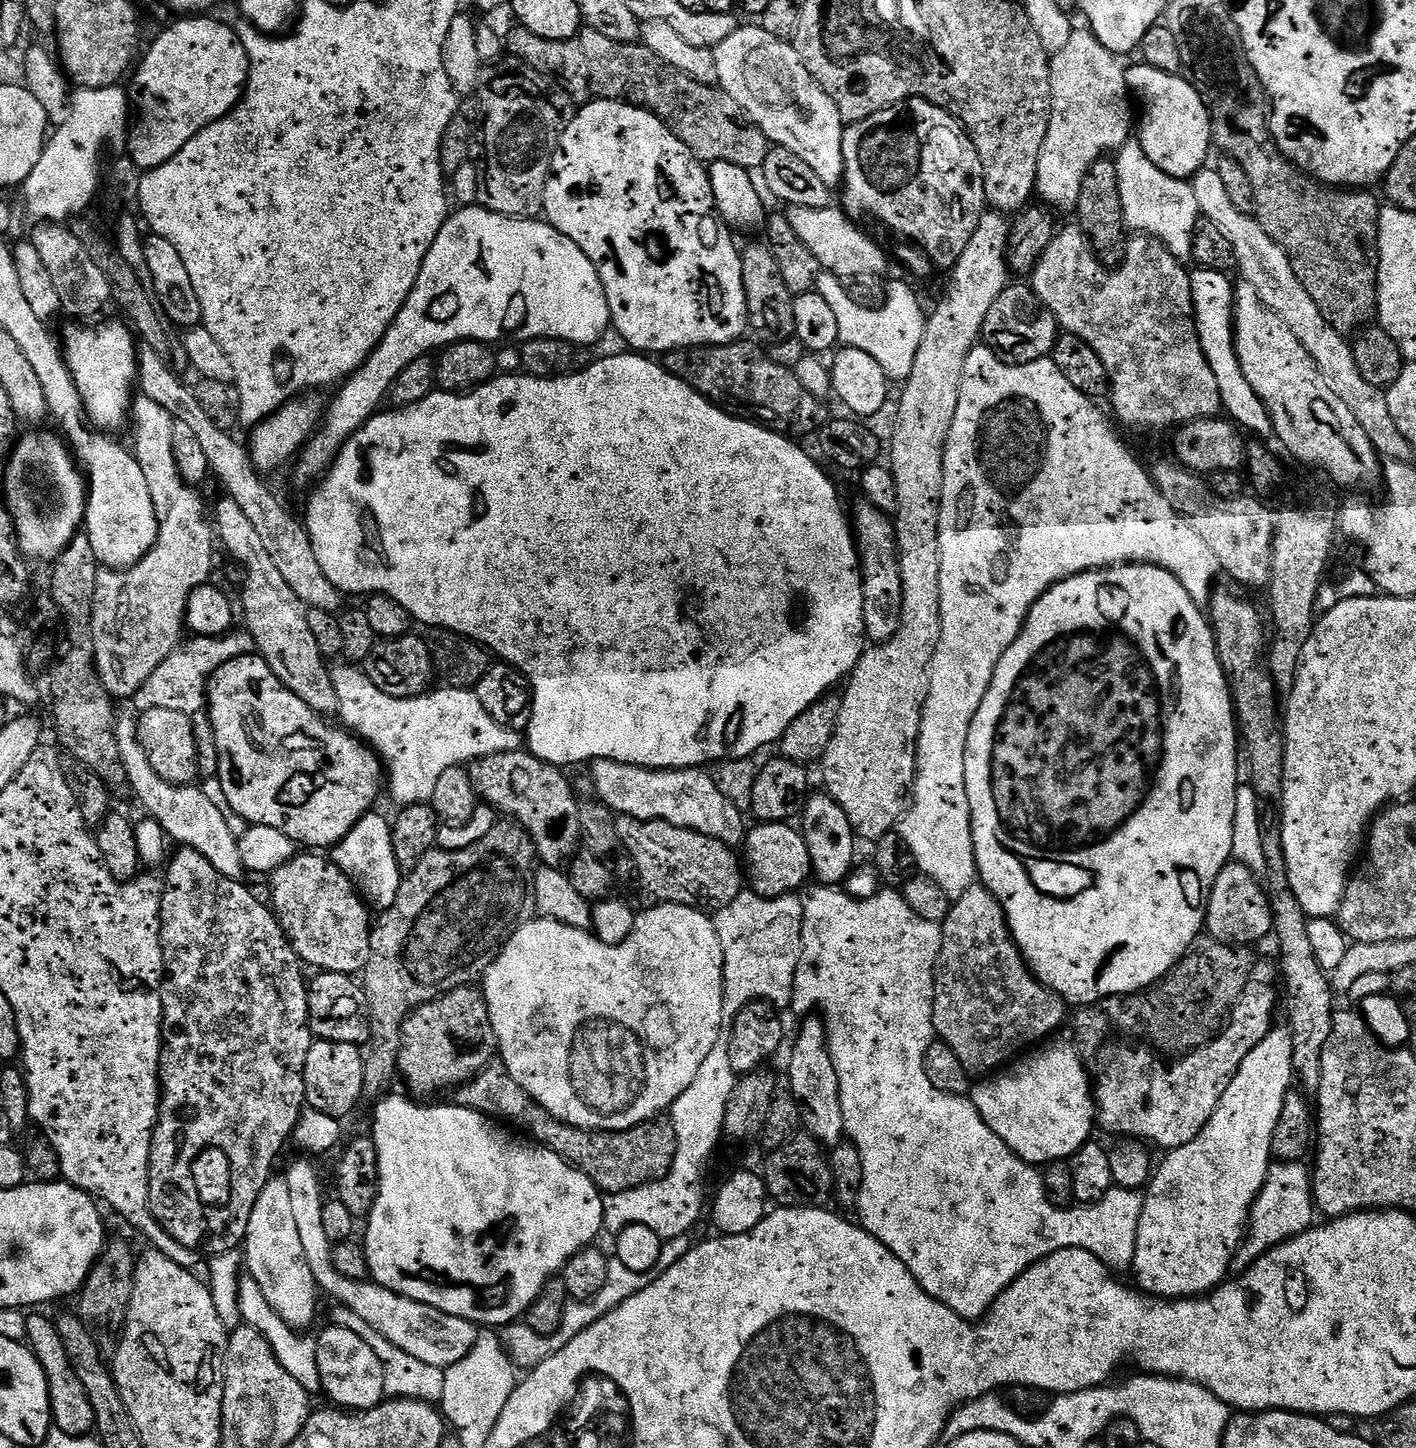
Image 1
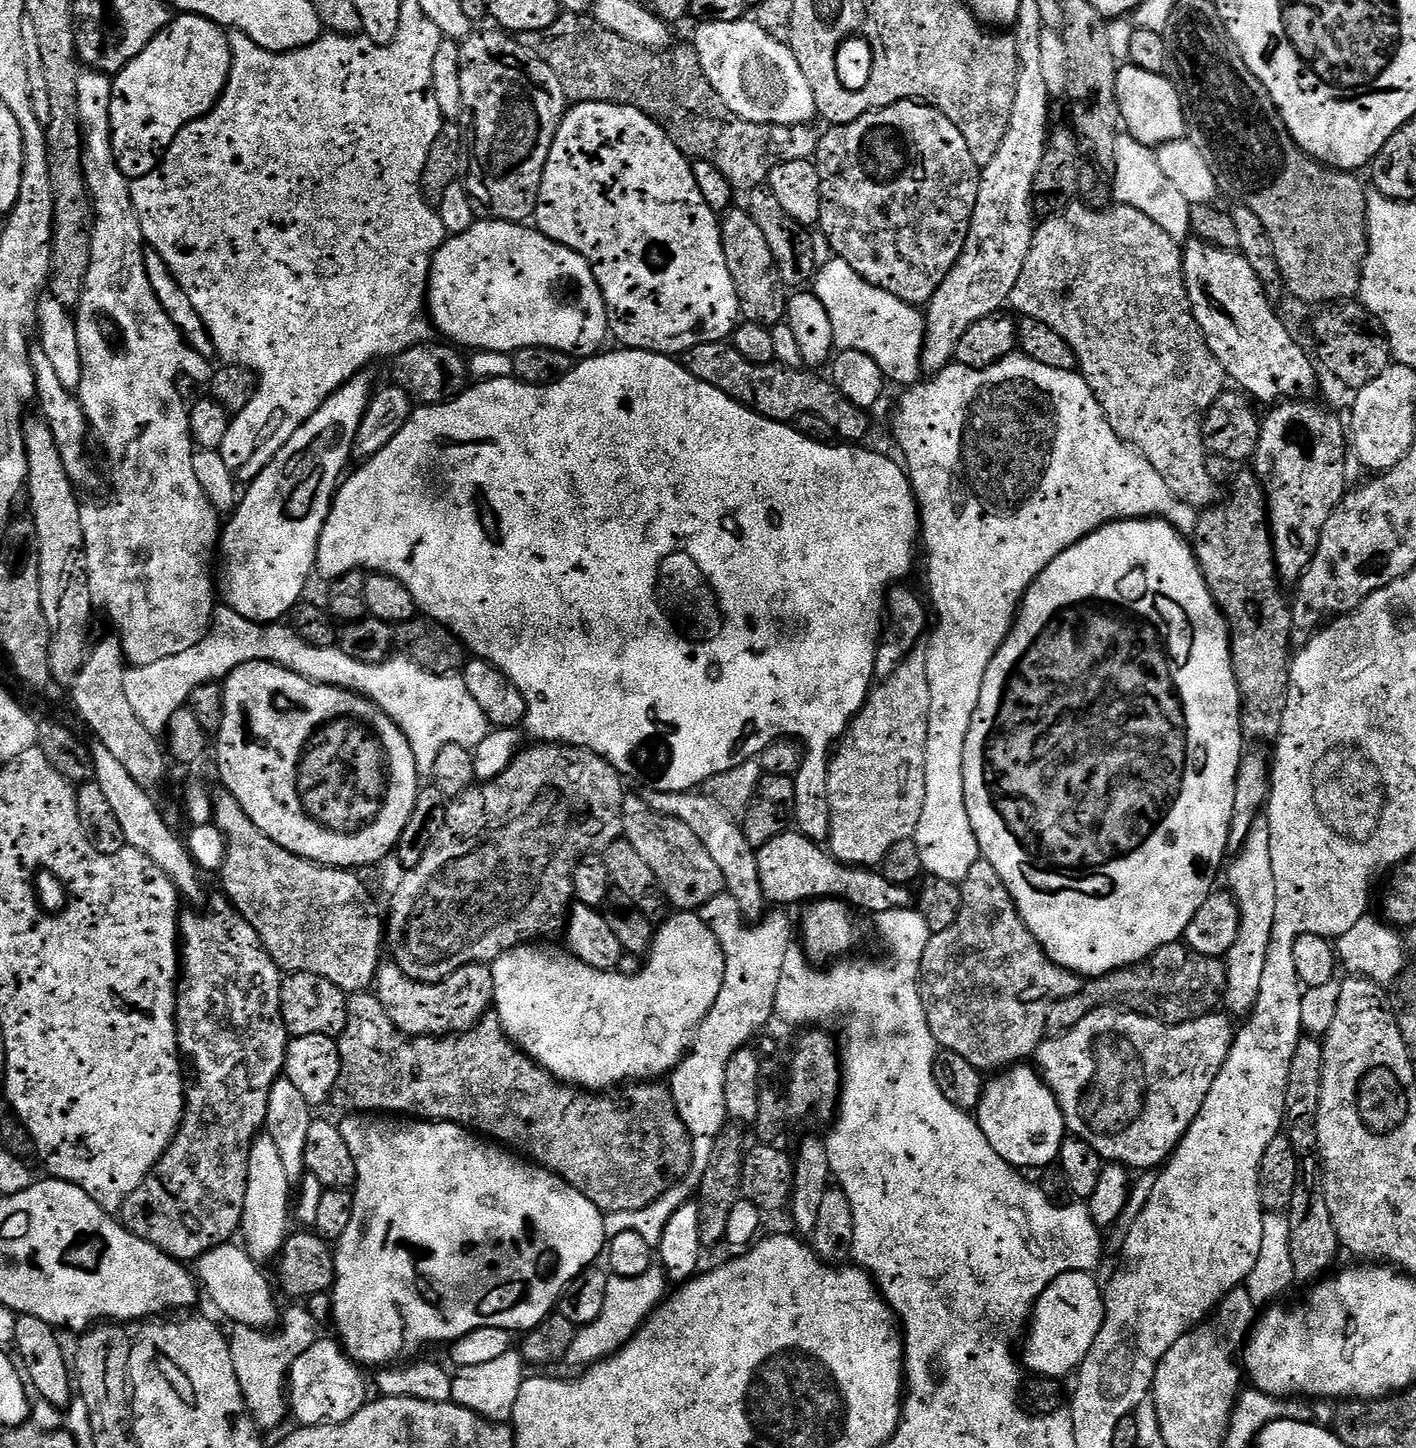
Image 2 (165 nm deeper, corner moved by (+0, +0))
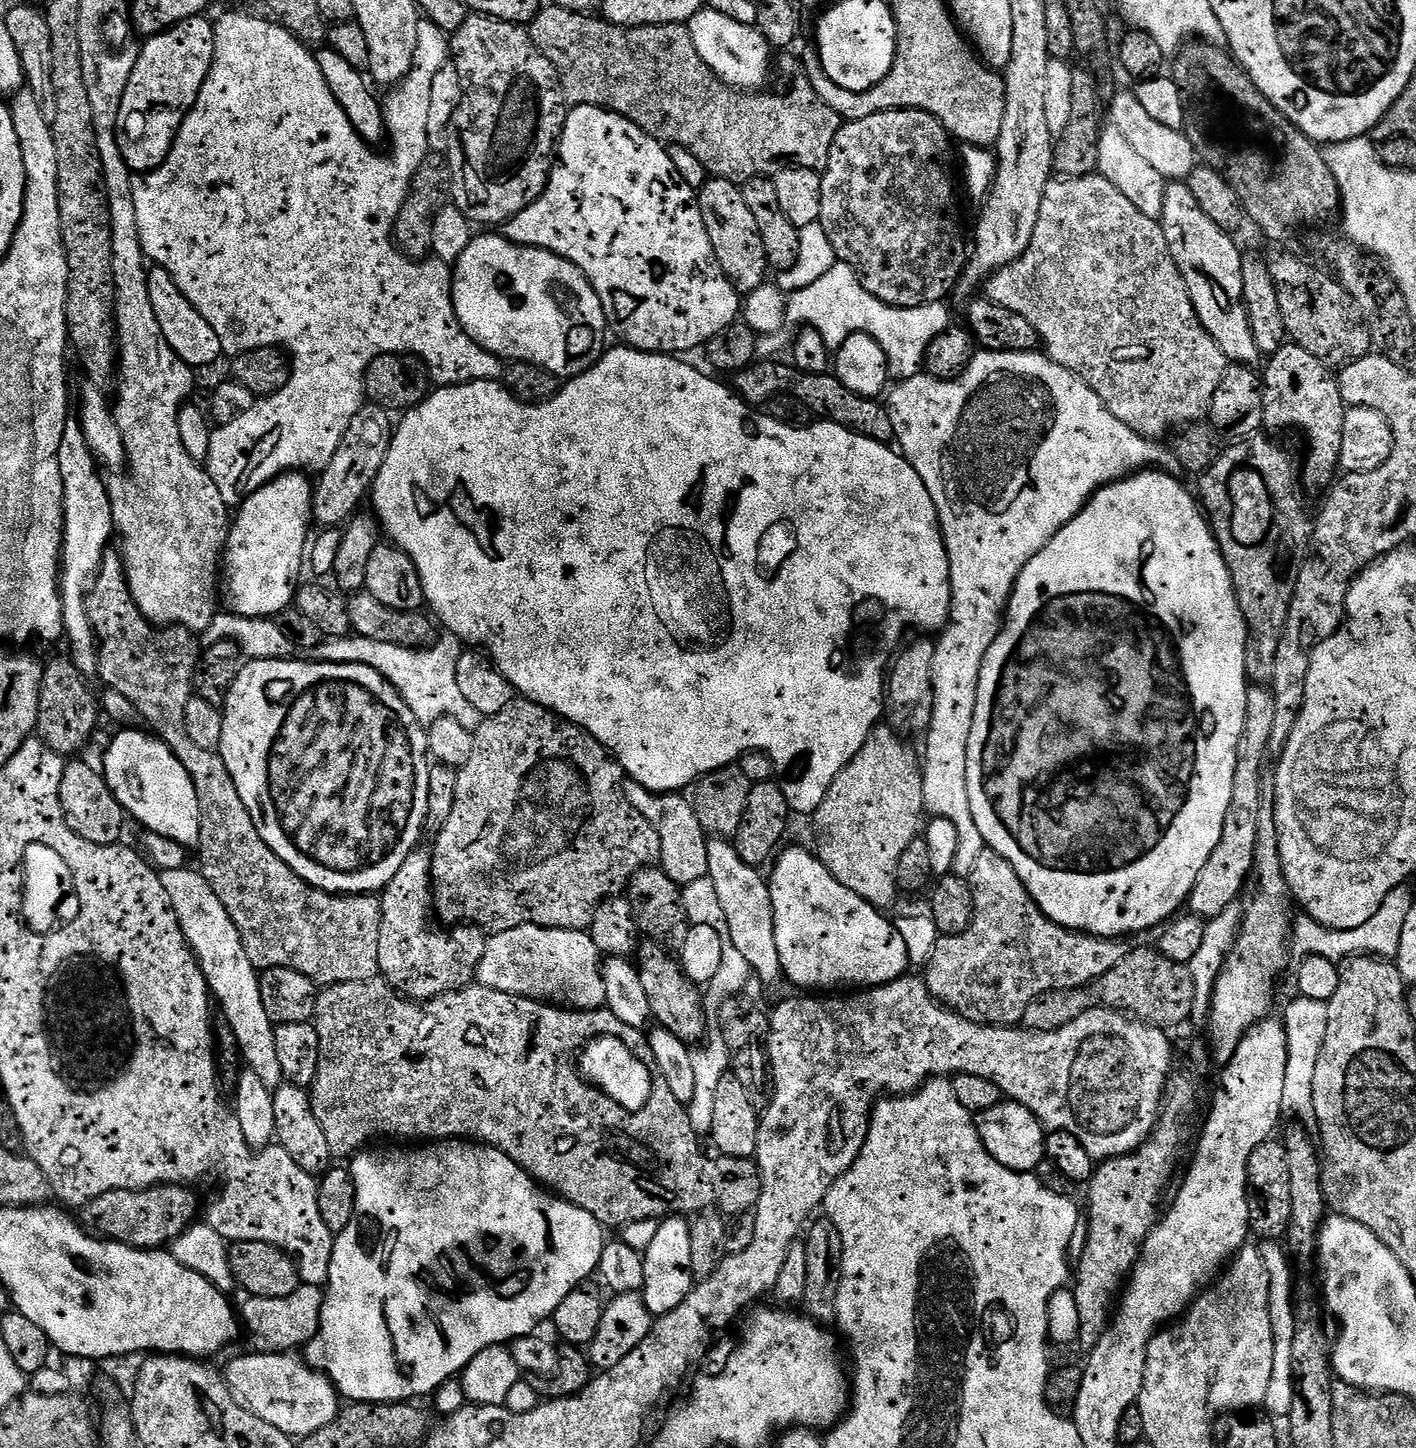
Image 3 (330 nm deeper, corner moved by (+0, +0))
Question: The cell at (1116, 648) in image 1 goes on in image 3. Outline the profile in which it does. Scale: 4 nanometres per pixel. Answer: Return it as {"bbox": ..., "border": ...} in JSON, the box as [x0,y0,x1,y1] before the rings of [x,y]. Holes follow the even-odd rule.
{"bbox":[966,470,1250,938],"border":[[[1141,470],[1114,484],[1100,488],[1092,495],[1088,505],[1074,517],[1022,570],[1016,579],[1016,588],[1008,599],[1008,607],[1000,626],[1000,632],[994,638],[994,646],[986,650],[986,658],[982,662],[982,670],[978,678],[978,698],[974,706],[974,726],[970,730],[970,742],[966,746],[966,786],[970,794],[970,810],[974,813],[974,823],[978,826],[978,834],[982,834],[985,845],[993,848],[1022,878],[1028,893],[1034,902],[1054,922],[1075,932],[1086,932],[1089,936],[1106,936],[1109,938],[1128,938],[1131,932],[1144,932],[1147,928],[1159,929],[1165,922],[1171,921],[1187,905],[1188,895],[1192,892],[1198,874],[1202,874],[1202,866],[1214,854],[1214,846],[1222,838],[1222,822],[1226,822],[1226,810],[1230,810],[1230,790],[1234,790],[1234,766],[1238,738],[1242,738],[1242,726],[1246,722],[1246,694],[1250,687],[1246,670],[1246,654],[1250,637],[1248,623],[1244,620],[1242,610],[1236,601],[1236,591],[1232,585],[1232,575],[1220,553],[1218,542],[1208,525],[1208,517],[1204,515],[1197,497],[1192,496],[1179,484],[1175,475],[1164,470]]]}

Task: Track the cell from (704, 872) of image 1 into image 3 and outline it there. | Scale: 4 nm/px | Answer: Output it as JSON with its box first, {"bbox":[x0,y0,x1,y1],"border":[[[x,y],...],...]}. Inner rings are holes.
{"bbox":[624,779,708,886],"border":[[[625,779],[624,797],[658,830],[660,839],[660,863],[665,874],[675,884],[681,886],[690,882],[698,882],[698,878],[708,875],[708,841],[702,822],[698,822],[694,810],[690,810],[690,802],[687,795],[674,792],[652,792],[649,788],[643,788],[638,782]]]}

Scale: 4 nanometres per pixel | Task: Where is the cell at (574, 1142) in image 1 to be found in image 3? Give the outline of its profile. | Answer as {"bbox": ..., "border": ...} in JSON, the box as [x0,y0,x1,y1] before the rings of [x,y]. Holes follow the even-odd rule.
{"bbox":[310,978,762,1230],"border":[[[377,978],[362,982],[342,982],[325,987],[316,997],[314,1023],[318,1030],[318,1074],[312,1083],[310,1095],[314,1118],[318,1118],[318,1126],[322,1126],[323,1132],[326,1133],[326,1142],[330,1142],[333,1157],[351,1158],[367,1145],[364,1144],[367,1140],[376,1140],[379,1136],[392,1136],[395,1132],[405,1136],[408,1139],[405,1141],[408,1142],[439,1142],[453,1138],[471,1138],[473,1141],[495,1146],[505,1152],[537,1184],[551,1190],[560,1199],[568,1200],[574,1206],[594,1214],[596,1221],[608,1230],[623,1229],[624,1225],[630,1222],[661,1221],[669,1216],[689,1214],[688,1212],[703,1214],[712,1209],[731,1218],[743,1212],[752,1212],[762,1194],[760,1167],[756,1165],[755,1159],[717,1155],[716,1160],[711,1160],[710,1157],[700,1153],[701,1141],[690,1135],[688,1109],[674,1098],[673,1091],[662,1076],[657,1075],[653,1079],[652,1093],[646,1104],[637,1112],[632,1112],[624,1109],[602,1089],[593,1086],[581,1075],[577,1065],[573,1063],[572,1052],[579,1053],[582,1042],[601,1036],[614,1036],[625,1042],[632,1042],[632,1039],[638,1036],[637,1029],[615,1023],[607,1011],[565,1010],[548,1002],[532,1000],[529,996],[511,996],[509,992],[487,988],[479,982],[473,982],[467,988],[459,988],[456,992],[436,996],[432,1000],[409,1002],[396,989],[391,988],[387,980]]]}

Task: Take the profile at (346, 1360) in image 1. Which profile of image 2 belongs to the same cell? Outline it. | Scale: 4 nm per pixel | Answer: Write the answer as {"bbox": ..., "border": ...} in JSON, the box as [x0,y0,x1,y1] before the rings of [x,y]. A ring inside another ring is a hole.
{"bbox":[290,1338,370,1426],"border":[[[317,1338],[314,1346],[310,1346],[310,1350],[306,1350],[306,1354],[302,1354],[294,1362],[290,1373],[290,1412],[294,1417],[295,1423],[300,1426],[309,1424],[337,1424],[338,1422],[346,1422],[346,1418],[354,1418],[354,1414],[358,1414],[358,1410],[362,1410],[366,1401],[369,1399],[370,1384],[364,1381],[361,1365],[357,1364],[347,1352],[344,1351],[339,1339],[324,1340]]]}

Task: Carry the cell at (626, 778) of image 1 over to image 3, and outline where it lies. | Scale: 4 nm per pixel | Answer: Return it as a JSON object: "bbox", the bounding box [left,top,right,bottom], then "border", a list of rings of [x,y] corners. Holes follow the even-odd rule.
{"bbox":[708,838,781,984],"border":[[[712,838],[708,841],[708,879],[714,882],[714,894],[722,905],[722,914],[730,930],[734,946],[738,946],[742,958],[750,962],[757,981],[772,984],[781,979],[778,942],[774,942],[774,910],[770,902],[769,881],[760,877],[759,867],[742,862],[735,843],[728,838]]]}

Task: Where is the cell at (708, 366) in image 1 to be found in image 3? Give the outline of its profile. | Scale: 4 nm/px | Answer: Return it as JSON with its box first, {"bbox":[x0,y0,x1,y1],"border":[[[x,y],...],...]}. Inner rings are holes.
{"bbox":[734,358,896,445],"border":[[[768,358],[742,372],[735,373],[734,388],[745,405],[764,406],[776,396],[793,396],[795,400],[802,402],[812,411],[813,417],[821,421],[849,428],[854,434],[865,436],[879,444],[891,445],[896,440],[894,422],[890,422],[887,407],[879,399],[854,394],[854,390],[846,390],[846,386],[842,386],[840,379],[831,371],[799,372],[788,364],[775,364],[776,362],[775,359]]]}

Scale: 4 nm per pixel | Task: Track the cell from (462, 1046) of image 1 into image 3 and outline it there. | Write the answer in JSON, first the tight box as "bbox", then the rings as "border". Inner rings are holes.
{"bbox":[378,846,488,1002],"border":[[[418,846],[406,858],[406,862],[402,862],[402,866],[398,866],[398,874],[394,874],[394,878],[390,878],[390,882],[382,890],[382,895],[379,897],[380,901],[380,933],[378,934],[378,966],[380,967],[380,976],[387,980],[391,988],[396,989],[401,996],[407,998],[412,1002],[423,1002],[432,1000],[436,996],[441,996],[447,992],[456,992],[459,988],[467,988],[469,984],[476,980],[476,971],[482,962],[482,954],[486,954],[486,946],[488,945],[488,936],[484,929],[475,926],[452,926],[447,930],[448,932],[435,932],[434,929],[428,925],[428,912],[430,916],[430,905],[432,902],[432,854],[431,851],[424,846]]]}

